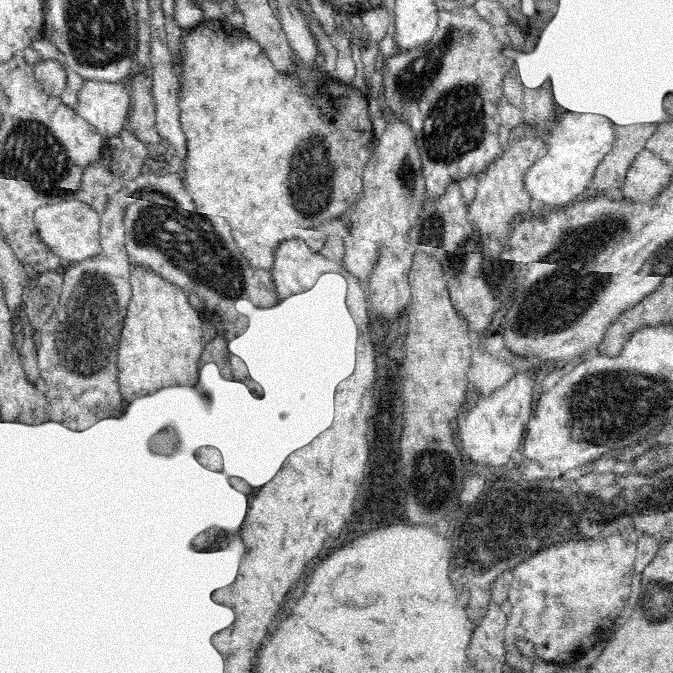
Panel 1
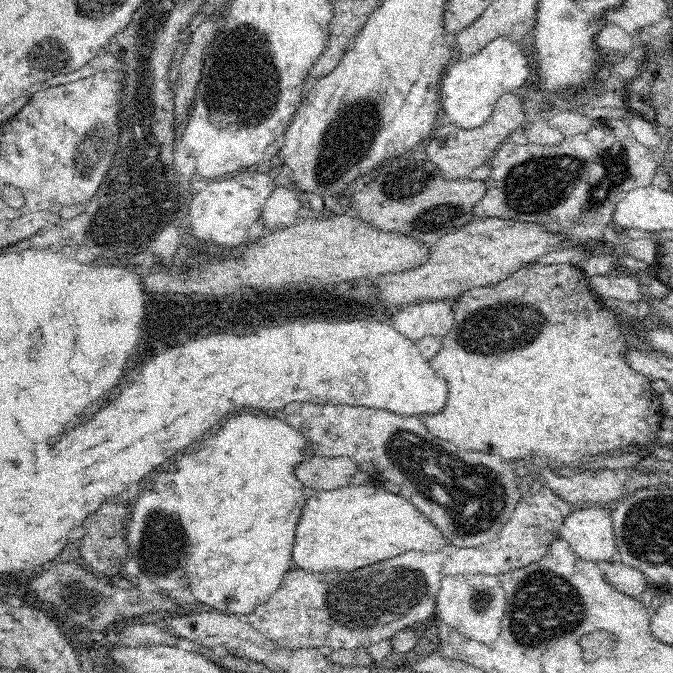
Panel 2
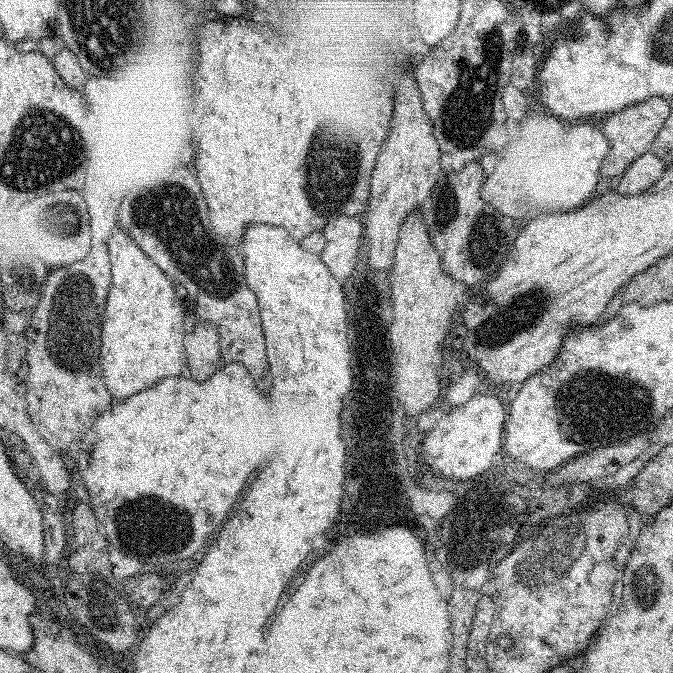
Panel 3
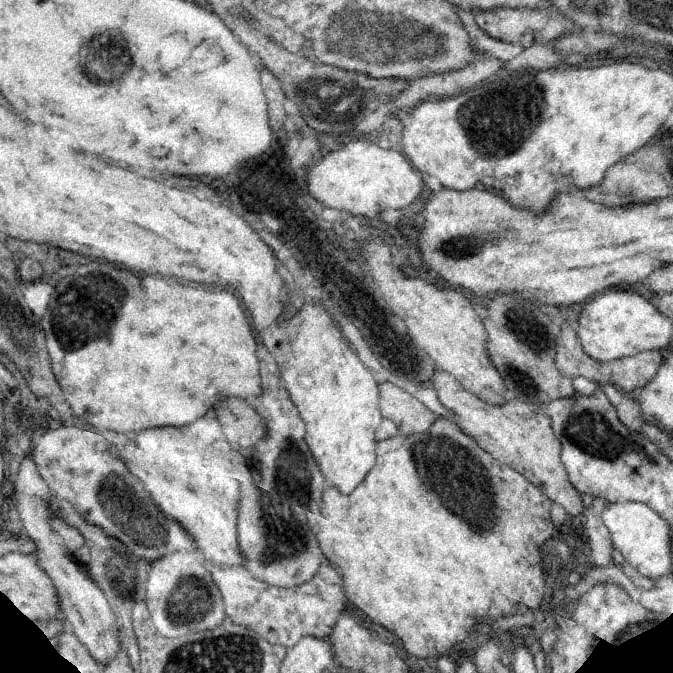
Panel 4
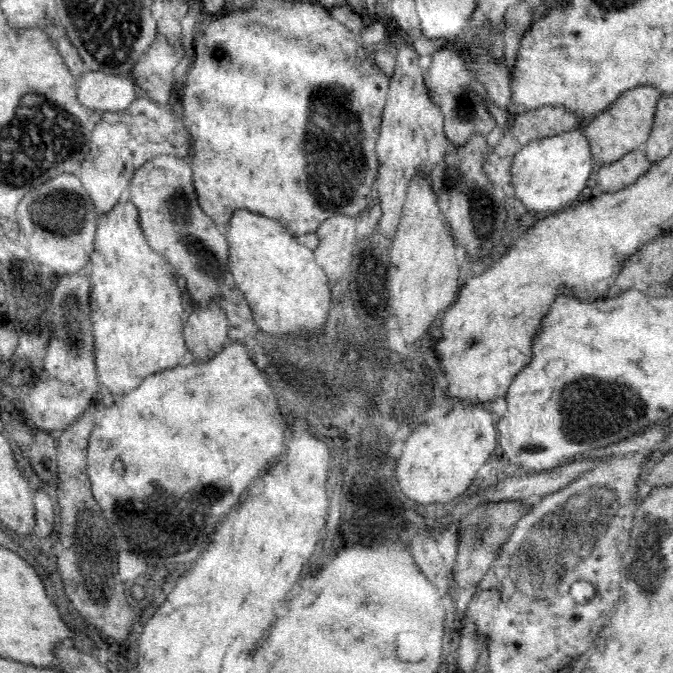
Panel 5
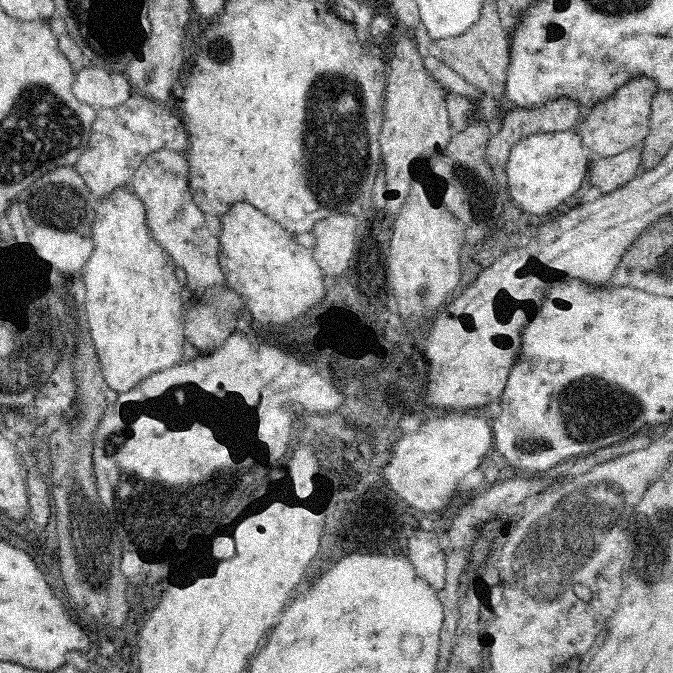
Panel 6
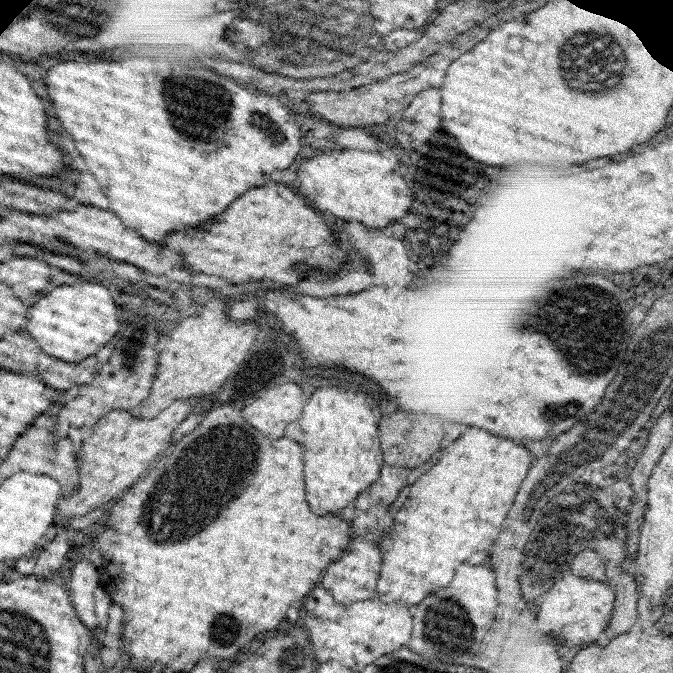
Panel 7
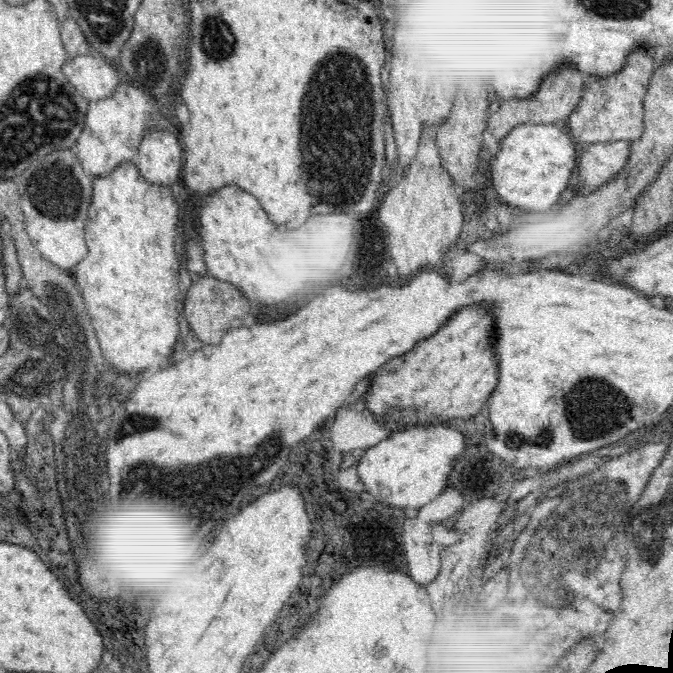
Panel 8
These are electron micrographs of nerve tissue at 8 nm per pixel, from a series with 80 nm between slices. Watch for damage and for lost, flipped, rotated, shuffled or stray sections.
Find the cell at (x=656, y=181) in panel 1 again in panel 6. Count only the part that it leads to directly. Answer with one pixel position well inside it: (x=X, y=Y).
(x=608, y=175)

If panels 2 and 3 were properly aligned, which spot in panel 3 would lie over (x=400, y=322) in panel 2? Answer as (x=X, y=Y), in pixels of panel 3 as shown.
(x=344, y=271)

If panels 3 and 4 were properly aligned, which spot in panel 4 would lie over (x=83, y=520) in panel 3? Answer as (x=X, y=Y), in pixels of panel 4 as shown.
(x=33, y=361)

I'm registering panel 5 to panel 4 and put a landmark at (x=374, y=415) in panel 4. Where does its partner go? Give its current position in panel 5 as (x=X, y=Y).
(x=311, y=261)

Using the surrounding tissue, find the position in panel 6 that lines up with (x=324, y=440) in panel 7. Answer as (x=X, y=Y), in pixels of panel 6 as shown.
(x=275, y=252)

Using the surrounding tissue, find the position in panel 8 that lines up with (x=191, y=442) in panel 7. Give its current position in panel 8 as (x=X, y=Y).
(x=371, y=160)

